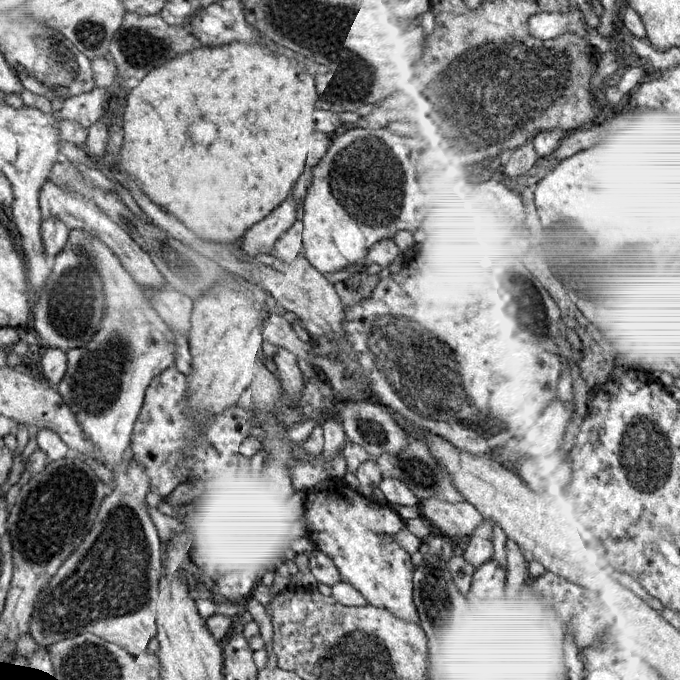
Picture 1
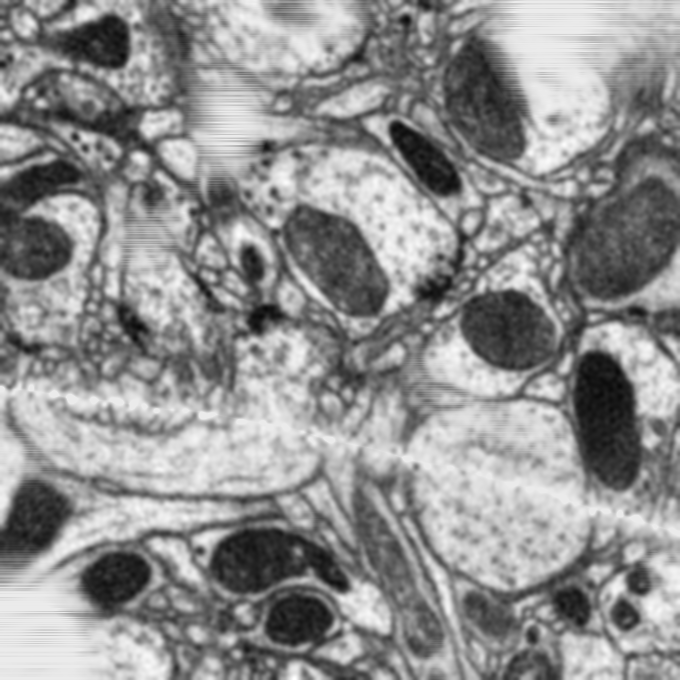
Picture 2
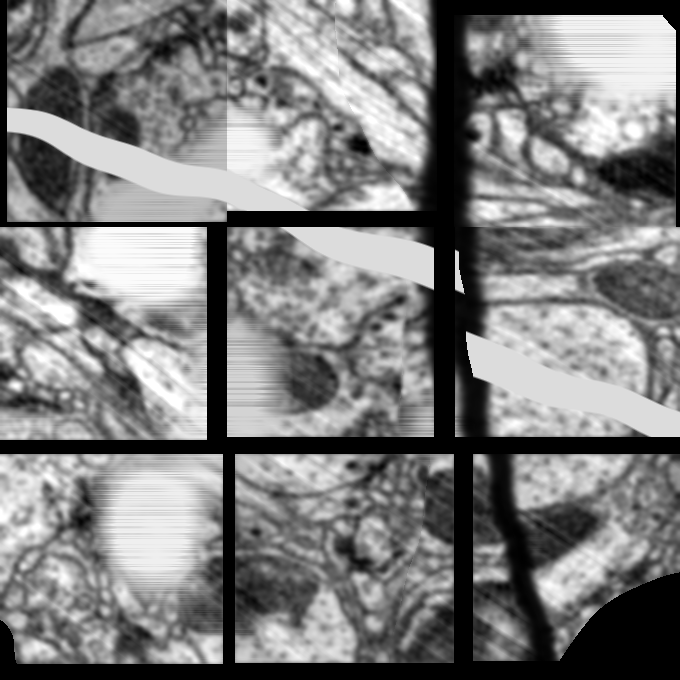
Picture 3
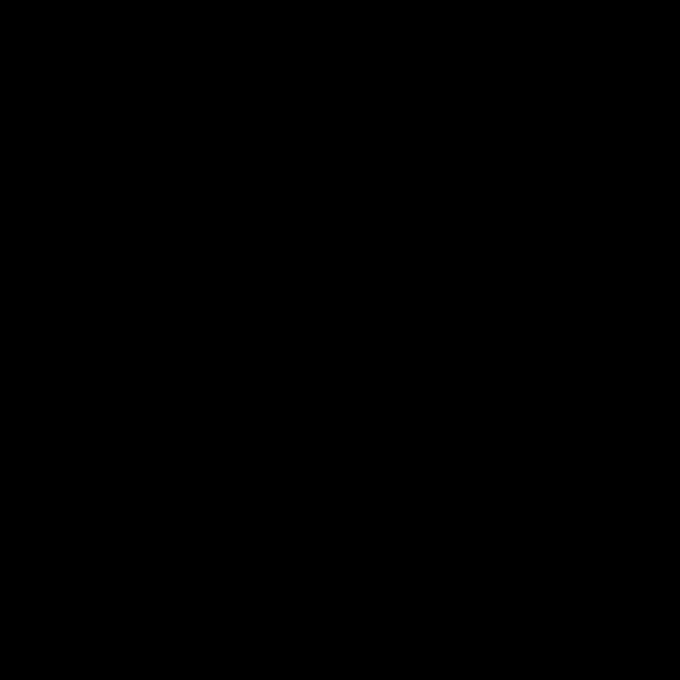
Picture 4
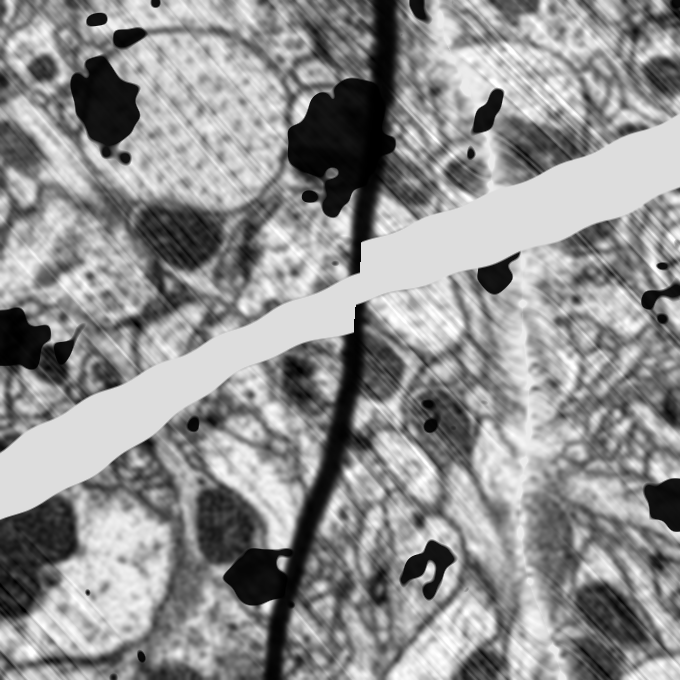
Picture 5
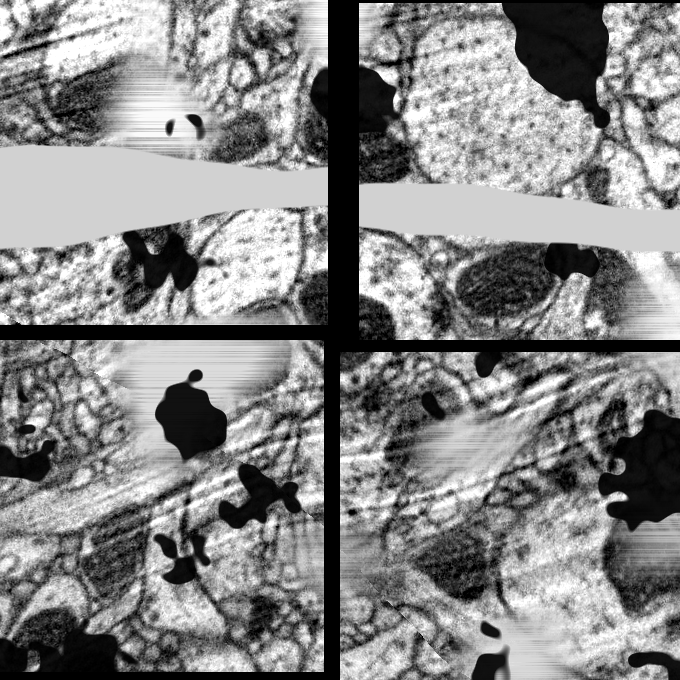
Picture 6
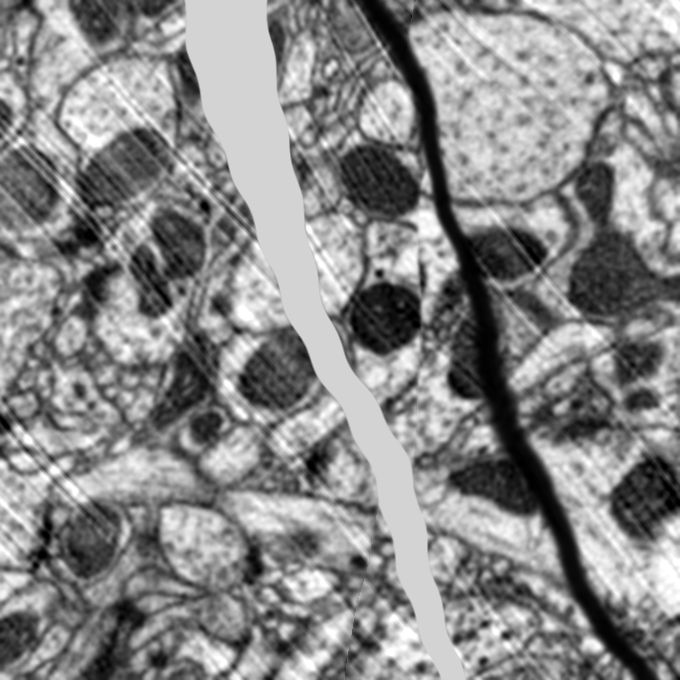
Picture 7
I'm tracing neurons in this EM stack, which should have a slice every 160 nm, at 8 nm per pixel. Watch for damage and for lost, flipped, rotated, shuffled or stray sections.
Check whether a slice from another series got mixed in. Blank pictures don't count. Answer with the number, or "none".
none

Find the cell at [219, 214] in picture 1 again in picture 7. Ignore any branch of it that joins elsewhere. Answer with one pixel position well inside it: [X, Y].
[485, 109]

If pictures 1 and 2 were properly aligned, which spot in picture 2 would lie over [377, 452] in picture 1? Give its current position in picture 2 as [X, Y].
[240, 271]

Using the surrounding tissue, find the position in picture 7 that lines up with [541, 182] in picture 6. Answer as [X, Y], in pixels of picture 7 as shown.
[534, 196]

